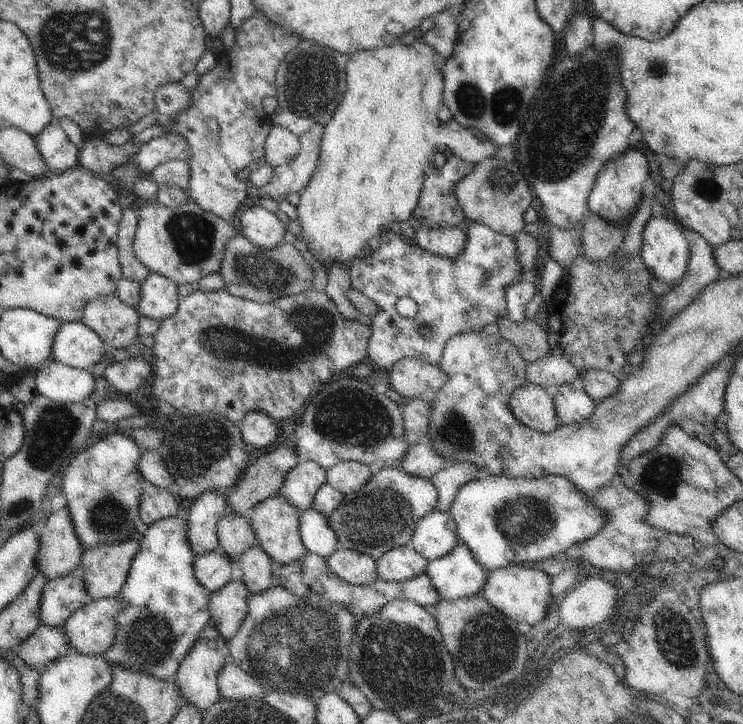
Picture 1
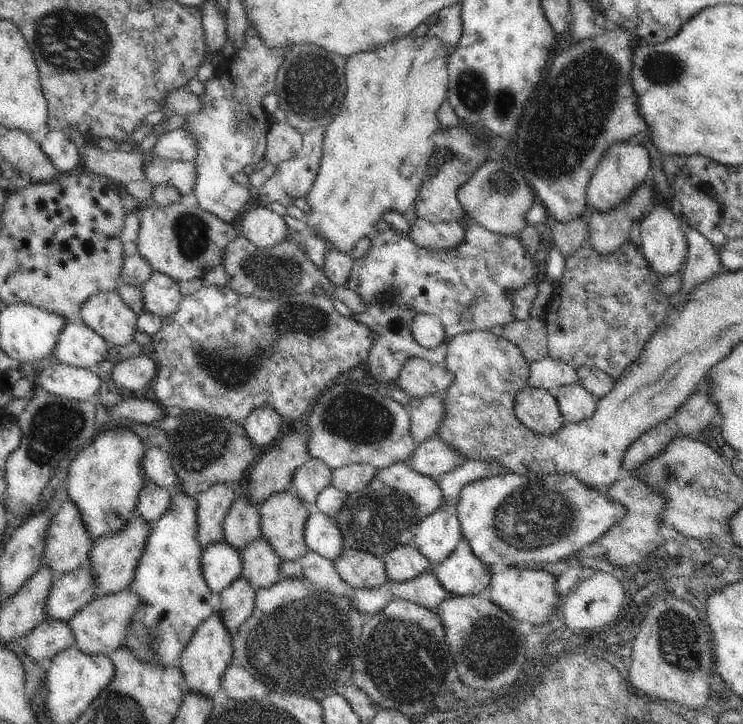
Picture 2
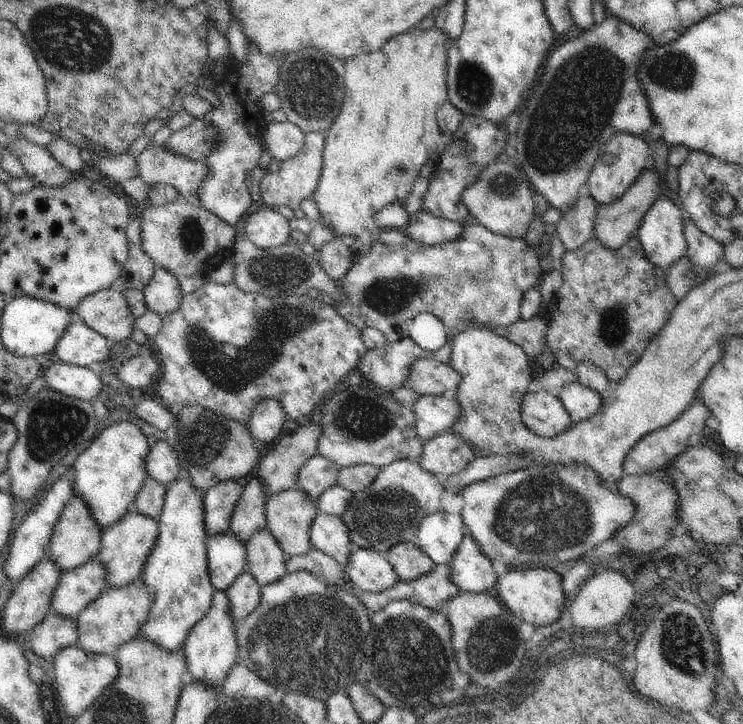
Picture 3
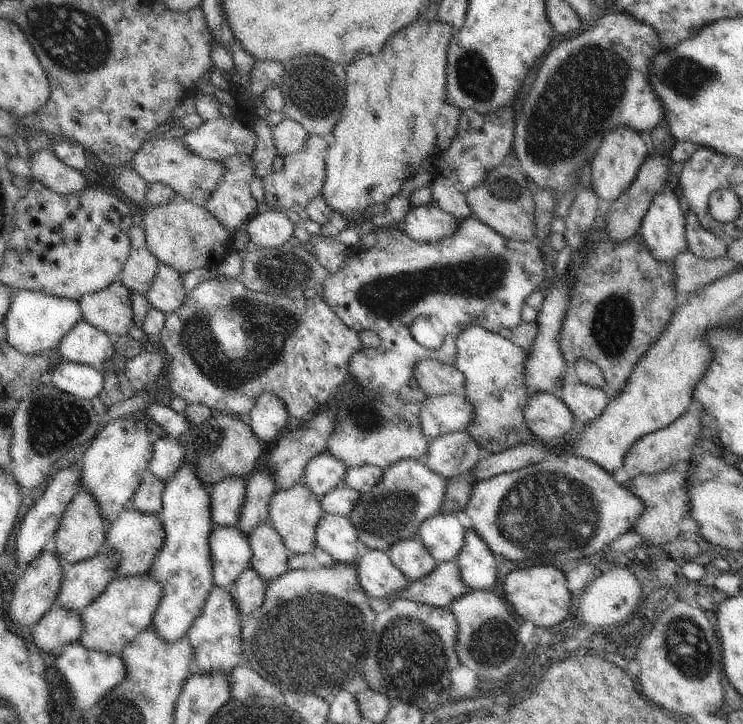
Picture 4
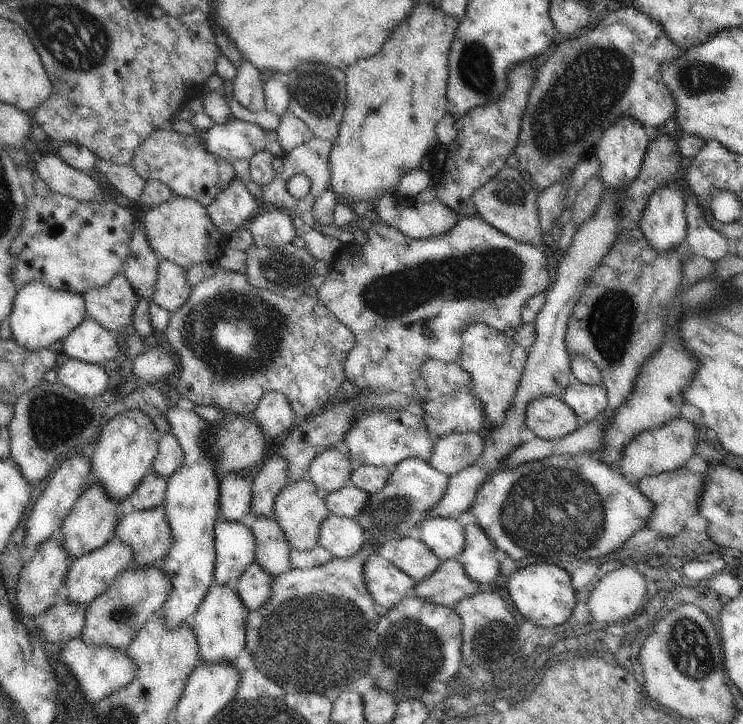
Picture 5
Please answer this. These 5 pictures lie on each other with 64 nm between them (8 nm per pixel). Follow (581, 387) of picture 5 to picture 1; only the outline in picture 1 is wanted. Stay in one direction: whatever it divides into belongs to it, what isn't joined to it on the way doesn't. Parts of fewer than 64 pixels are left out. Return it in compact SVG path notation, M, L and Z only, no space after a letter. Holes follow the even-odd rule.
M563 384L554 396L560 425L576 425L593 416L596 404L592 398L575 384Z

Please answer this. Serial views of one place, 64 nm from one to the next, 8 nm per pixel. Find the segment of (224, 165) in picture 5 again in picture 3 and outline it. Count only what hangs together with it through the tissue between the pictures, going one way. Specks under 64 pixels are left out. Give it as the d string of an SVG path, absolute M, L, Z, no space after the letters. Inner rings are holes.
M149 144L136 158L139 177L149 185L164 183L178 190L181 199L198 203L198 188L208 176L205 161L190 160L163 146Z

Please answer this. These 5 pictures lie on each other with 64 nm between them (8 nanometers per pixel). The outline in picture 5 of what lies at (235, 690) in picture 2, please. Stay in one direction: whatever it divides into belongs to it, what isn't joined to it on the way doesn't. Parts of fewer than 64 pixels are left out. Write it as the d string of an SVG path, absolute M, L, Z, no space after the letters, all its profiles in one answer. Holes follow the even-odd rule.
M248 670L243 672L237 698L243 701L262 697L284 699L286 694L286 690L278 682L267 678L258 670Z

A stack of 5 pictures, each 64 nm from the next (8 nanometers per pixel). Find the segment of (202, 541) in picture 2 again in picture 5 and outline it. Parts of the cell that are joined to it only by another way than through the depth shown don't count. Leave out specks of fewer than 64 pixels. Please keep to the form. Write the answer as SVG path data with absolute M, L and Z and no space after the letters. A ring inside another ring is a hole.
M245 469L240 472L230 472L220 484L220 510L218 517L228 522L246 521L250 515L252 504L252 482L256 469Z

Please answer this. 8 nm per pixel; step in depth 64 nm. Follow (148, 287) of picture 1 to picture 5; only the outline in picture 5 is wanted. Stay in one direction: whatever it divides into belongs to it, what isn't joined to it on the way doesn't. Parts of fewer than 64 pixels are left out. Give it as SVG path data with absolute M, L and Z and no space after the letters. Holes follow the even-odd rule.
M164 258L159 261L156 292L151 302L156 302L160 308L175 313L190 298L193 288L188 282L184 268Z

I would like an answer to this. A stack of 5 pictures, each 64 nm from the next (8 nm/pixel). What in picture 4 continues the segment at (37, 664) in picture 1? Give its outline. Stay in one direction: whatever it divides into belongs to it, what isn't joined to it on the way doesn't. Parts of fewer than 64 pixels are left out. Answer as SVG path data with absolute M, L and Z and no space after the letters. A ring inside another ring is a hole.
M57 606L51 608L38 622L32 627L34 642L41 652L57 653L63 647L72 642L77 642L83 631L82 611L68 610Z

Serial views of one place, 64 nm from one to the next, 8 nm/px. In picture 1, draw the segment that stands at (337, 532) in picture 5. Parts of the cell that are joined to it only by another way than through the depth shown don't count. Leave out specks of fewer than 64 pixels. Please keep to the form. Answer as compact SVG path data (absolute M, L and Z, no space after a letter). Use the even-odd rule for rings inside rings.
M310 507L300 514L299 522L299 534L308 553L315 553L326 559L335 552L338 540L328 517Z

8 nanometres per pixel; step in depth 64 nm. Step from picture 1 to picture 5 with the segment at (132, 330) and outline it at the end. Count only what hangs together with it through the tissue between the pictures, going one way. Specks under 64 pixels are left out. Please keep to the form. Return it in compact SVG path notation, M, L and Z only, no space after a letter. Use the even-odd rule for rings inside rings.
M118 272L110 284L84 293L86 315L106 330L124 331L132 322L138 297L124 272Z

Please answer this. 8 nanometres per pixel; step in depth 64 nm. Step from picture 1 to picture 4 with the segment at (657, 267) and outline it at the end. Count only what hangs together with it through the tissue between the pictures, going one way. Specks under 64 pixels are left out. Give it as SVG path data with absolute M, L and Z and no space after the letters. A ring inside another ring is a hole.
M665 189L652 198L650 208L644 214L639 233L652 256L658 262L674 262L676 256L687 250L685 237L685 214L680 207L680 200L672 189Z

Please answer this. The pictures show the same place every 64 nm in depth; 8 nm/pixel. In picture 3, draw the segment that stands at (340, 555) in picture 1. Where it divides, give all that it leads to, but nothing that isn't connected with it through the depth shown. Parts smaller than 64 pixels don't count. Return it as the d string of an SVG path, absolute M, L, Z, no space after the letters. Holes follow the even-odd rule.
M354 548L345 566L346 578L364 592L384 592L400 582L387 554L374 549Z

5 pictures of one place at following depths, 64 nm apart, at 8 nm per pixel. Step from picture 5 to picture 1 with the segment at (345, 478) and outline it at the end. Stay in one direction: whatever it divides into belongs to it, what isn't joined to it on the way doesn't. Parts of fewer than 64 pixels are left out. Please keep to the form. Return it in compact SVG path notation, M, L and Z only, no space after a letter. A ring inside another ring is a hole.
M301 462L285 475L278 494L298 511L306 511L313 504L316 492L327 483L325 470L316 462Z

